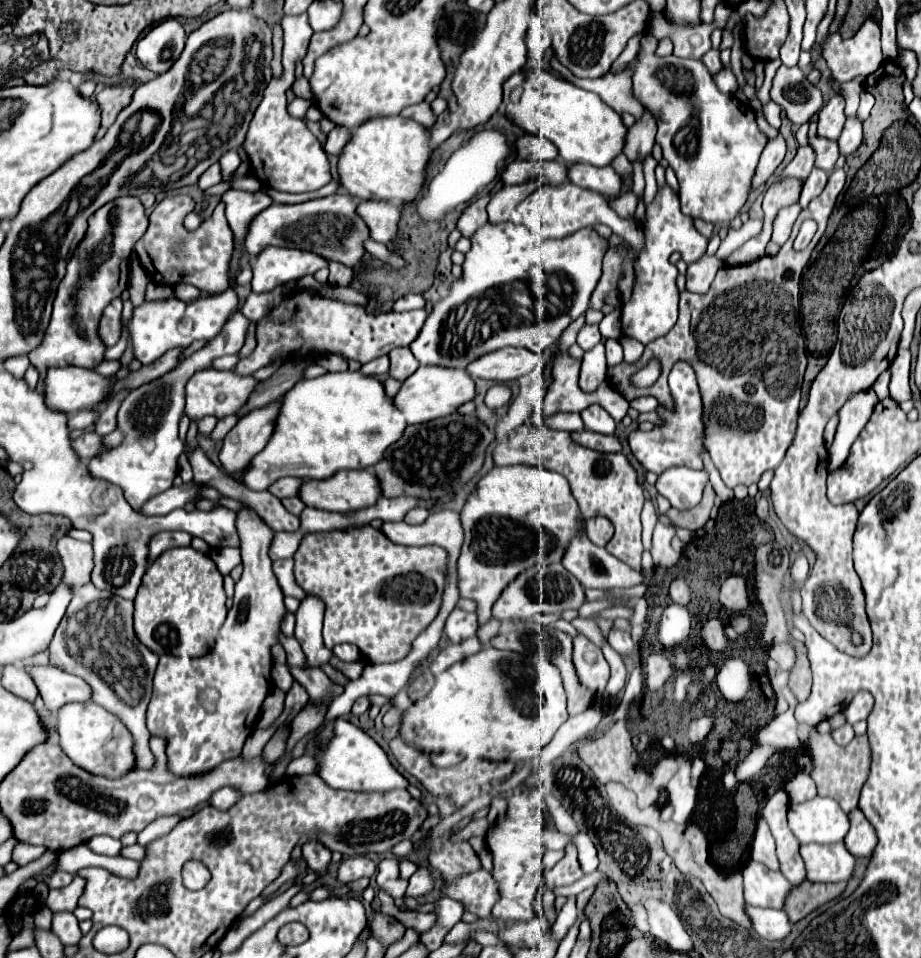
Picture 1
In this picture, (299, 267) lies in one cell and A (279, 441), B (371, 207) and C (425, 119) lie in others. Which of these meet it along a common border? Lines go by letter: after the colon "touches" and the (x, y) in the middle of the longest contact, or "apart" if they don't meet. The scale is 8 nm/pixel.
A: apart
B: apart
C: apart

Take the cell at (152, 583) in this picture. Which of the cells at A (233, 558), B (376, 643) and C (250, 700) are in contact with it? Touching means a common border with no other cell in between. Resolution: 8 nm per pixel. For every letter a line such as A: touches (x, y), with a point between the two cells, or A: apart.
A: touches (215, 564)
B: apart
C: touches (204, 654)

